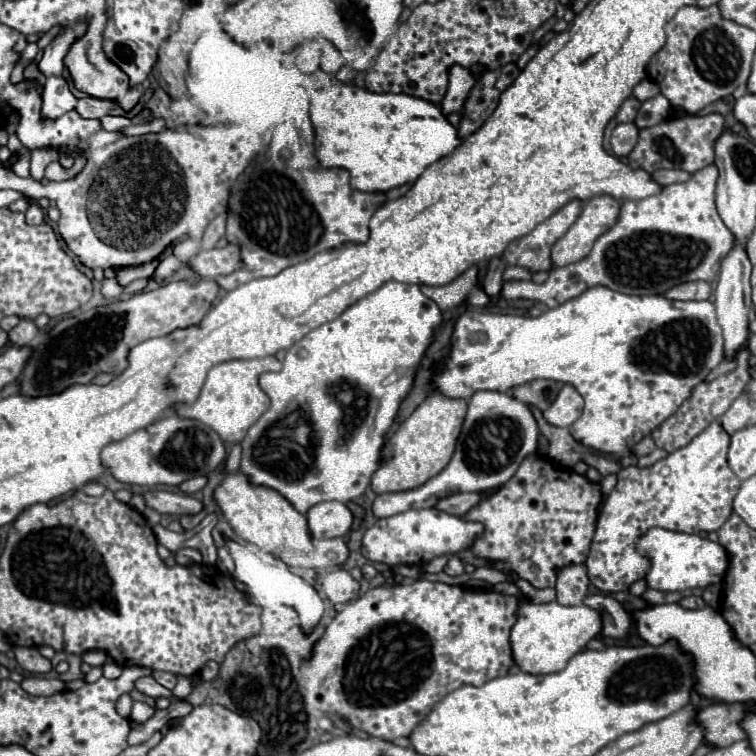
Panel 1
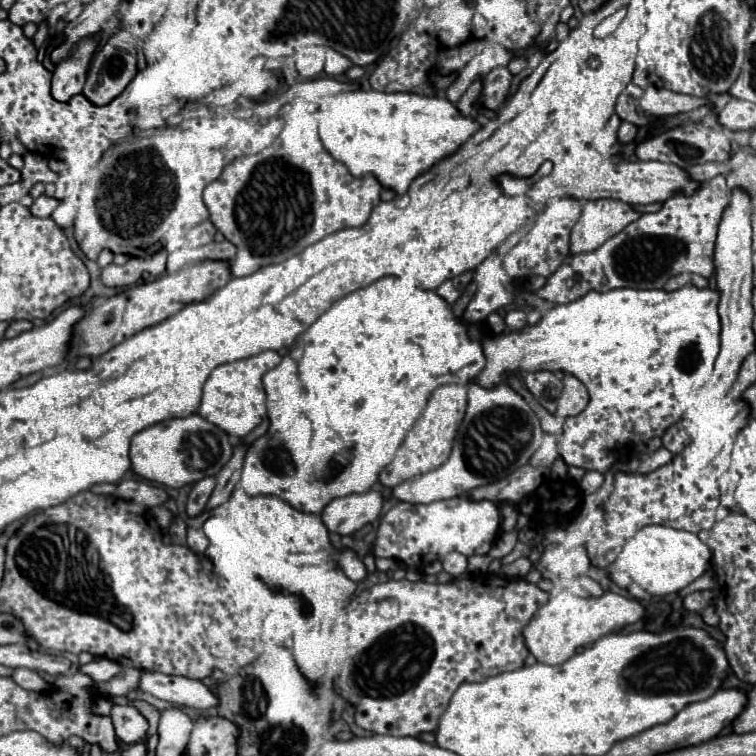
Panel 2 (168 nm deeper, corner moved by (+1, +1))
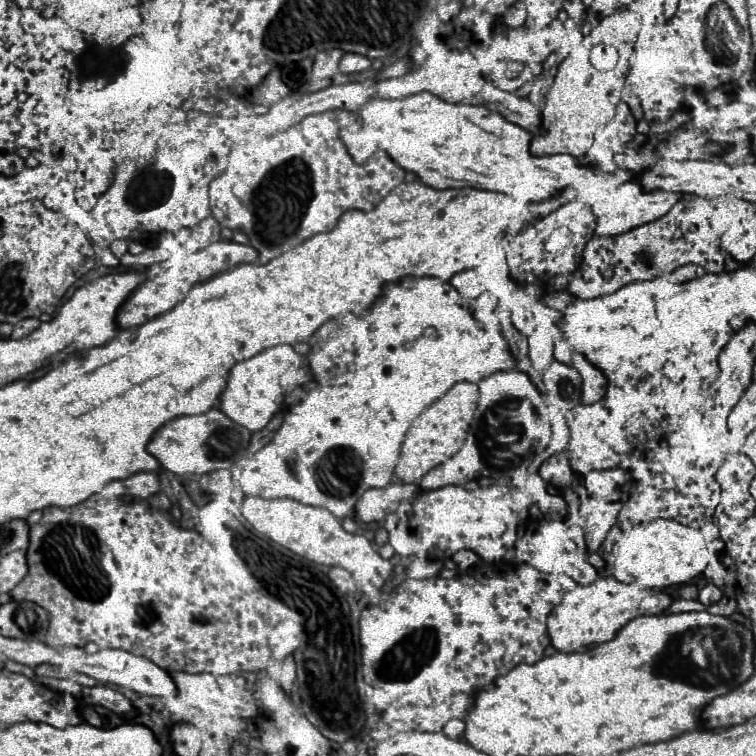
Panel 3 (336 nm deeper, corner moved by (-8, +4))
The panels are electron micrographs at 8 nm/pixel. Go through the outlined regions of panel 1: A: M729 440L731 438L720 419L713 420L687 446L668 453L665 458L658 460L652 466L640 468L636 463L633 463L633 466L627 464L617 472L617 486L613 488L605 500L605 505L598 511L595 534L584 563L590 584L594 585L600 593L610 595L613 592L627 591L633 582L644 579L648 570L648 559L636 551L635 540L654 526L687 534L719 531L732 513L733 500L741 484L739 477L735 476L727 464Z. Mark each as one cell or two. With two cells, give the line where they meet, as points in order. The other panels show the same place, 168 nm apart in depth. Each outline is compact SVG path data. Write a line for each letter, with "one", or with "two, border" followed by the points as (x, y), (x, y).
A: one

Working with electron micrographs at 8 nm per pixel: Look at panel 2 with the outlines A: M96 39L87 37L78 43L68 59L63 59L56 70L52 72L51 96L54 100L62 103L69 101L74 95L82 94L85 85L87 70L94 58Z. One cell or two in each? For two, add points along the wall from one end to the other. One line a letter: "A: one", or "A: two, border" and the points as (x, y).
A: one

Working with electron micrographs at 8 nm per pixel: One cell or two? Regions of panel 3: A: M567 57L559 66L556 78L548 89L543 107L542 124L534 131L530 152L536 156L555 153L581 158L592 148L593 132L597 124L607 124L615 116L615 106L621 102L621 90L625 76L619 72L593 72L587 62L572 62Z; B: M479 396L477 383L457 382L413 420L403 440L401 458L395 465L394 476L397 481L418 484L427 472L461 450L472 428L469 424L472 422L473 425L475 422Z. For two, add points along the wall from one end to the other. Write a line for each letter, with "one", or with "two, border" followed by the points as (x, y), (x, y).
A: one
B: one

